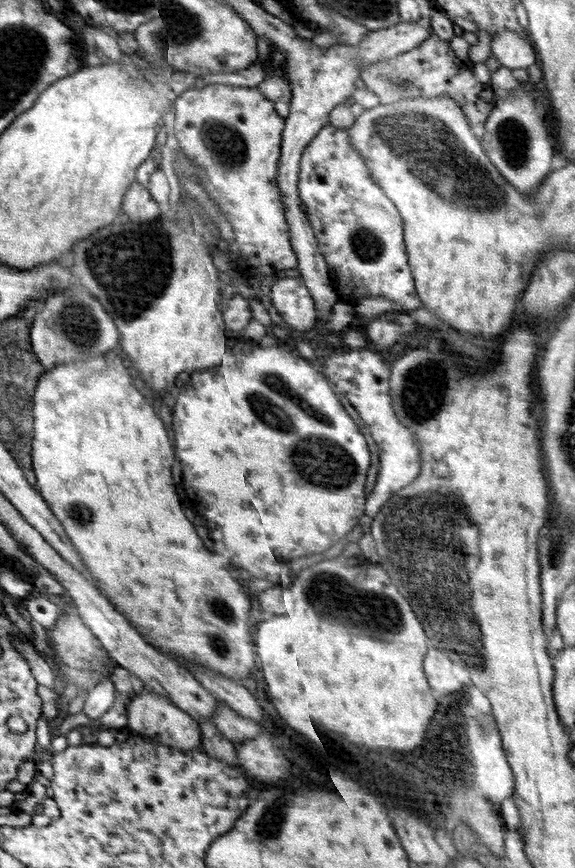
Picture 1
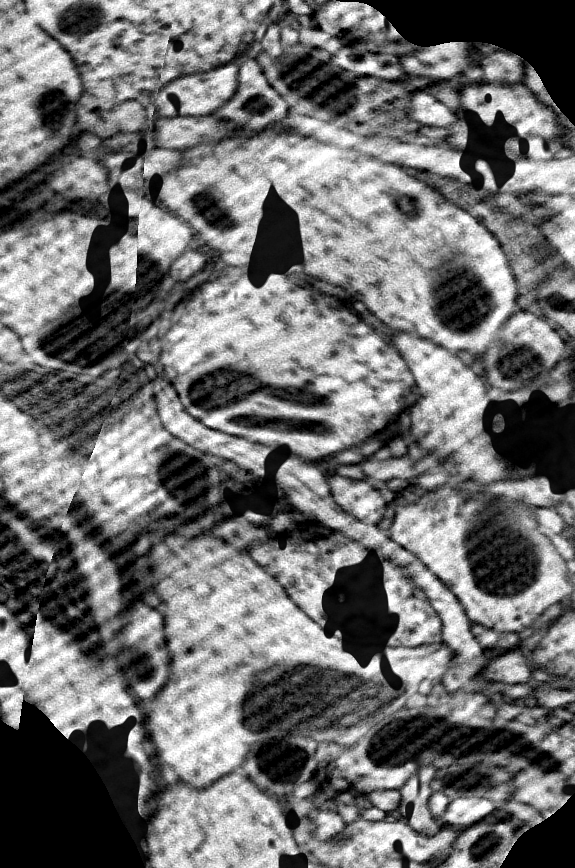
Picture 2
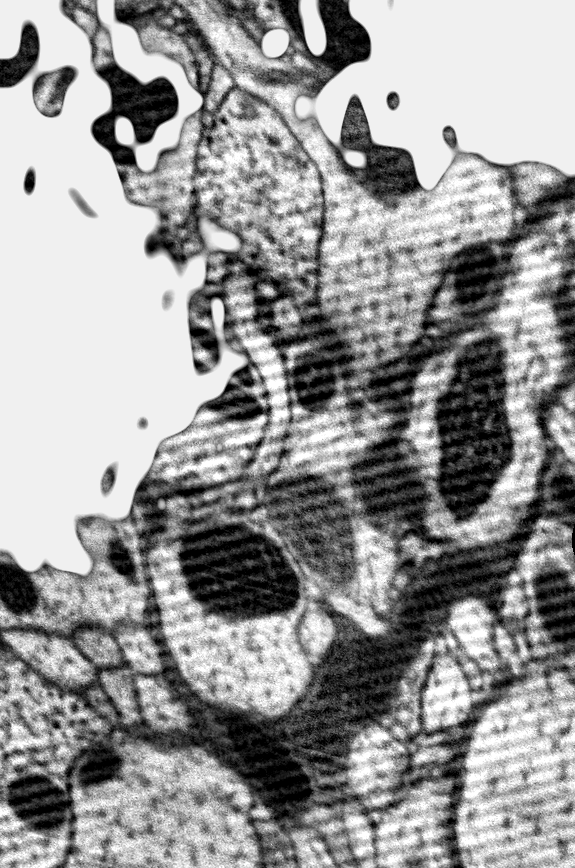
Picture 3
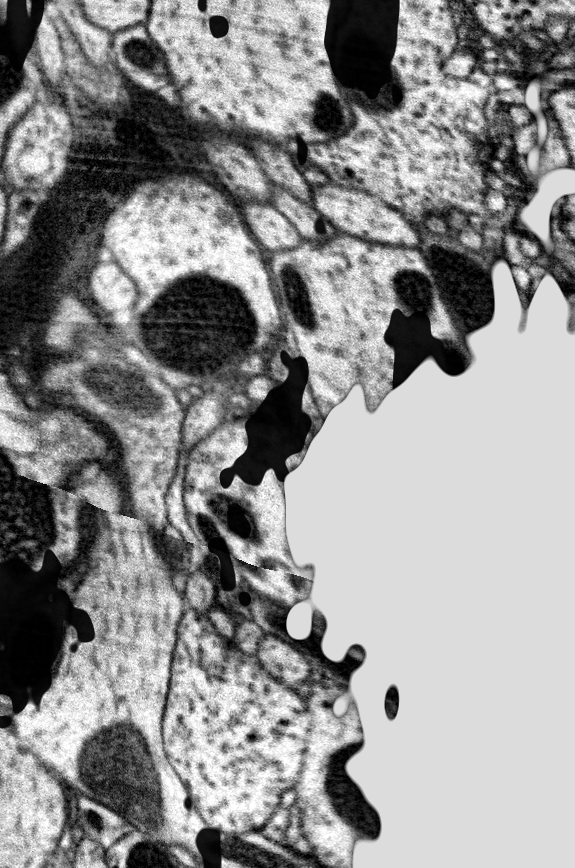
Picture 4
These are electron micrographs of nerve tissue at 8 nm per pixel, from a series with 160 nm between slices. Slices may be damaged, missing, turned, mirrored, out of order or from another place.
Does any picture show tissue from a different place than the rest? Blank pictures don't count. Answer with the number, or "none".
none

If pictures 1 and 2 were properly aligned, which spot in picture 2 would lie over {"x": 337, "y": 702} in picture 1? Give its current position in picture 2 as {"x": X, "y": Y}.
{"x": 62, "y": 256}

